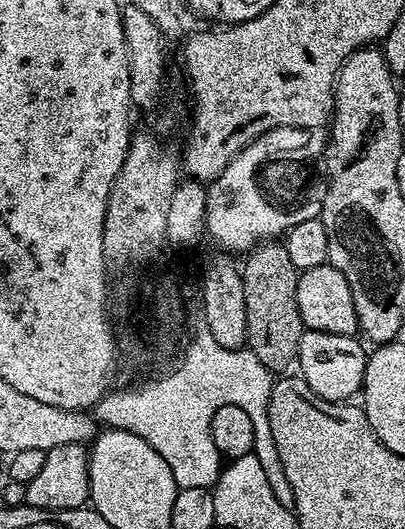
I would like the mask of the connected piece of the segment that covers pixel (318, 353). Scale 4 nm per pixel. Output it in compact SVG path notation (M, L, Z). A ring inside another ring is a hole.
M305 330L300 341L298 359L299 377L322 400L331 402L348 402L361 393L364 384L364 373L368 363L366 350L360 347L361 339L351 334L331 334L317 330Z

